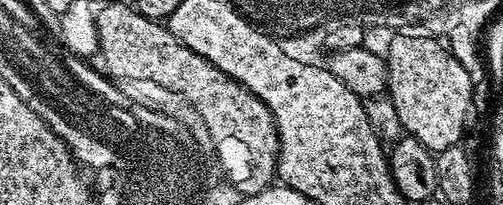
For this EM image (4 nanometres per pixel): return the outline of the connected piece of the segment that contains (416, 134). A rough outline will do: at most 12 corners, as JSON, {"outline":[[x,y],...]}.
{"outline":[[394,34],[388,99],[434,153],[462,142],[471,77],[444,42]]}

